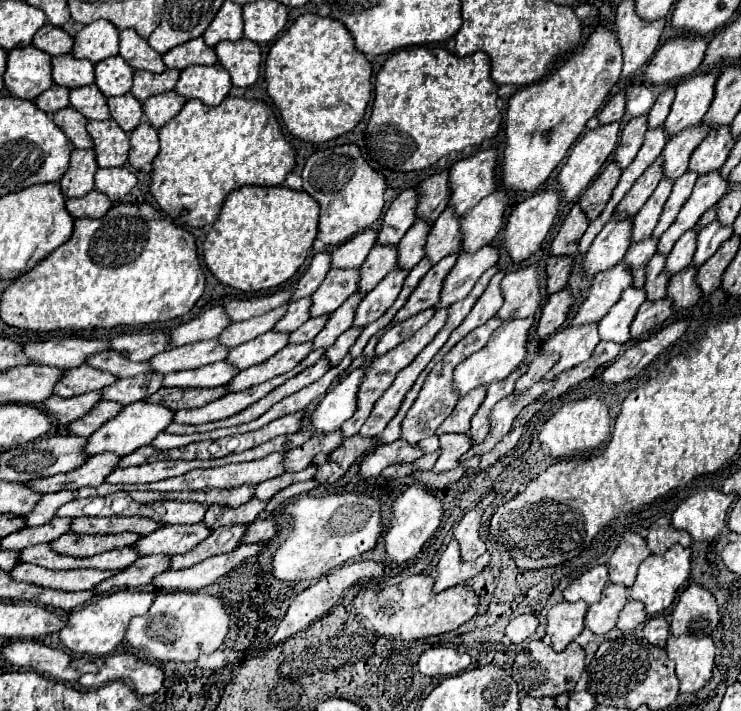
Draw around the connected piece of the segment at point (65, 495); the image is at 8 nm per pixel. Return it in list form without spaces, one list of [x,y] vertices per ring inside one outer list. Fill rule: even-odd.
[[[70,490],[44,494],[40,508],[36,508],[36,512],[28,514],[28,526],[42,526],[42,524],[50,522],[56,516],[56,510],[60,506],[64,506],[66,502],[72,502],[72,500],[76,500],[76,492],[70,492]]]

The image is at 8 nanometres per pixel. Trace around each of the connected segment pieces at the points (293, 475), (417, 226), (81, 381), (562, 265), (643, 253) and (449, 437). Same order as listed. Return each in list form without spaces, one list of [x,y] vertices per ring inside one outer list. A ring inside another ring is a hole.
[[[310,464],[308,468],[304,468],[304,470],[300,470],[300,472],[284,472],[284,474],[280,474],[280,476],[276,476],[276,478],[270,478],[270,480],[266,480],[266,482],[262,482],[258,488],[256,488],[256,498],[258,500],[270,500],[276,492],[280,492],[280,490],[284,490],[286,486],[290,486],[290,484],[294,484],[294,482],[304,482],[304,480],[310,480],[310,478],[314,478],[314,472],[316,472],[316,466],[314,464]]]
[[[416,218],[416,222],[408,230],[408,234],[398,244],[398,254],[400,254],[398,268],[410,270],[424,258],[424,244],[430,234],[430,228],[432,228],[432,224],[428,224],[424,218]]]
[[[82,364],[80,368],[68,370],[68,376],[64,376],[62,384],[56,386],[56,394],[62,398],[72,398],[72,396],[80,396],[92,390],[100,390],[106,388],[110,384],[114,384],[118,378],[112,376],[110,372],[104,370],[96,370],[88,364]]]
[[[550,256],[546,264],[546,274],[548,274],[548,294],[558,292],[568,284],[572,270],[572,256]]]
[[[650,236],[650,238],[644,238],[640,242],[634,242],[630,246],[630,250],[626,252],[624,262],[634,272],[634,284],[632,286],[638,286],[638,288],[644,286],[644,282],[646,282],[646,266],[648,266],[648,260],[656,254],[656,248],[658,248],[658,238]]]
[[[440,434],[442,454],[434,466],[434,472],[446,472],[460,464],[460,458],[470,450],[470,434]]]

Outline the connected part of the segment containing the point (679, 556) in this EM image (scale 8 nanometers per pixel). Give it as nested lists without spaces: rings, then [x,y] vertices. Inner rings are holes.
[[[674,544],[672,548],[668,548],[668,552],[664,556],[652,554],[638,566],[638,578],[630,588],[630,598],[636,602],[642,602],[648,616],[654,616],[654,614],[666,610],[674,602],[678,588],[690,576],[690,554],[692,554],[690,548]]]

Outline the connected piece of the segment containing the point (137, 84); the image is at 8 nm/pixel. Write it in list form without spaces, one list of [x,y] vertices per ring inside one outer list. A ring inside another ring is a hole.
[[[138,70],[138,72],[134,72],[134,84],[132,84],[130,92],[138,102],[144,102],[146,98],[150,98],[154,94],[174,90],[178,78],[180,78],[180,70],[164,70],[162,74]]]

